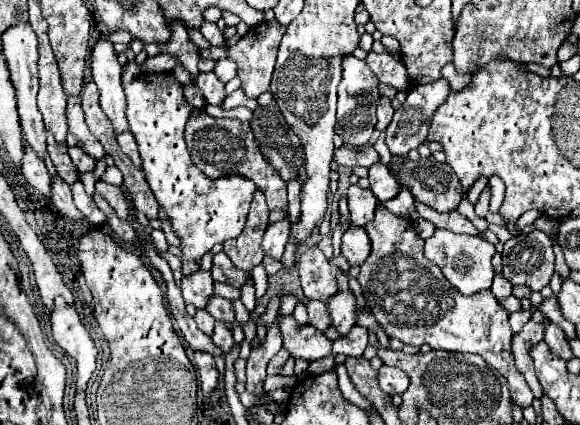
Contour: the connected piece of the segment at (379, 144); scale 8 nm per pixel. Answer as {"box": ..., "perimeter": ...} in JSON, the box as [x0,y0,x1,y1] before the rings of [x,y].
{"box":[373,132,391,165],"perimeter":[[[381,132],[377,142],[373,145],[375,150],[378,152],[380,156],[380,161],[384,163],[385,165],[388,165],[391,161],[391,153],[385,144],[385,133]]]}

